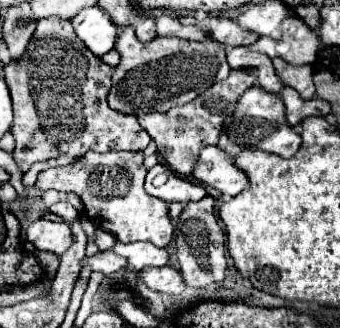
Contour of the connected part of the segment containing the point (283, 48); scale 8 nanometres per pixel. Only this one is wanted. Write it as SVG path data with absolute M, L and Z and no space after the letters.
M289 16L282 22L283 36L280 41L260 37L250 49L262 51L268 57L282 57L288 65L304 65L314 63L320 47L318 35L308 29L298 17Z

